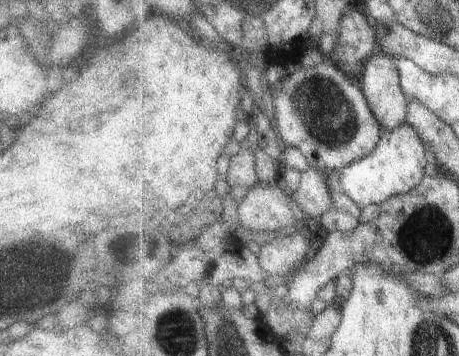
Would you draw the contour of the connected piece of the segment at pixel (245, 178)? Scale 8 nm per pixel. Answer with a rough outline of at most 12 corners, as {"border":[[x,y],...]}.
{"border":[[253,148],[230,157],[226,182],[248,188],[261,183]]}

